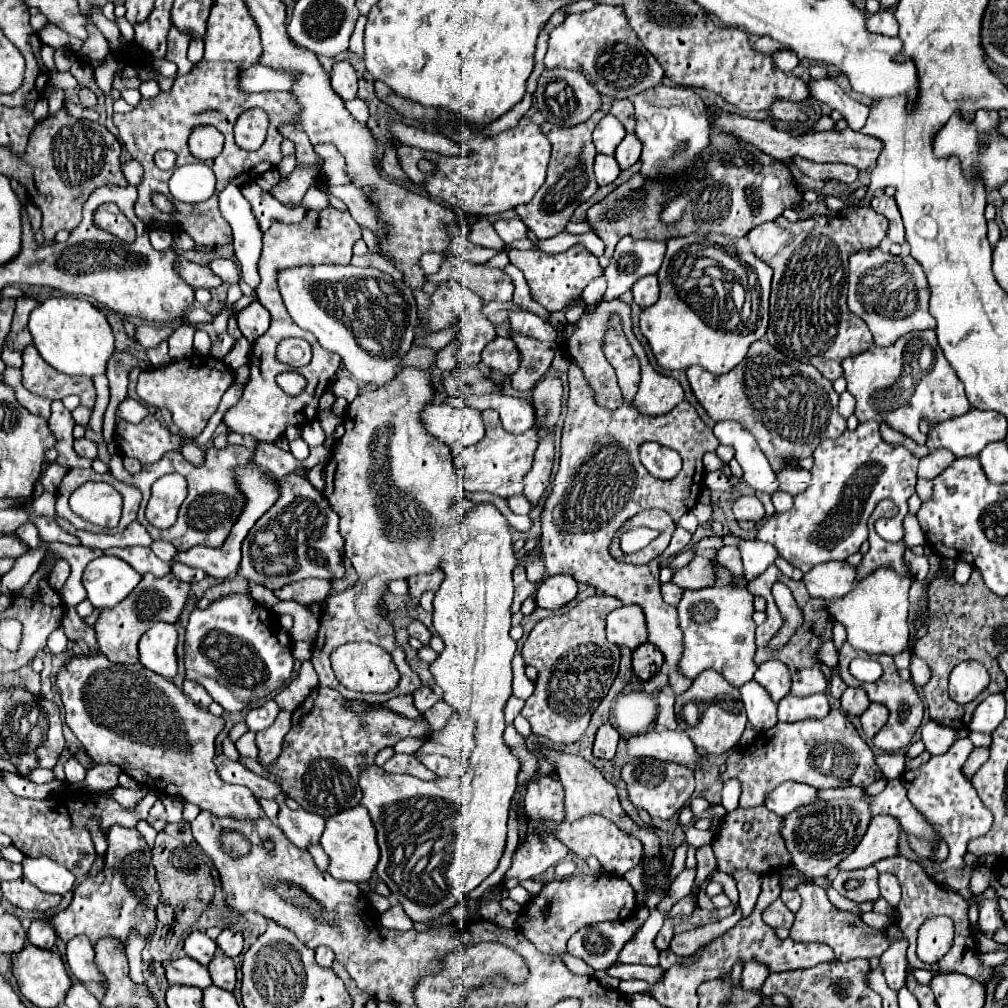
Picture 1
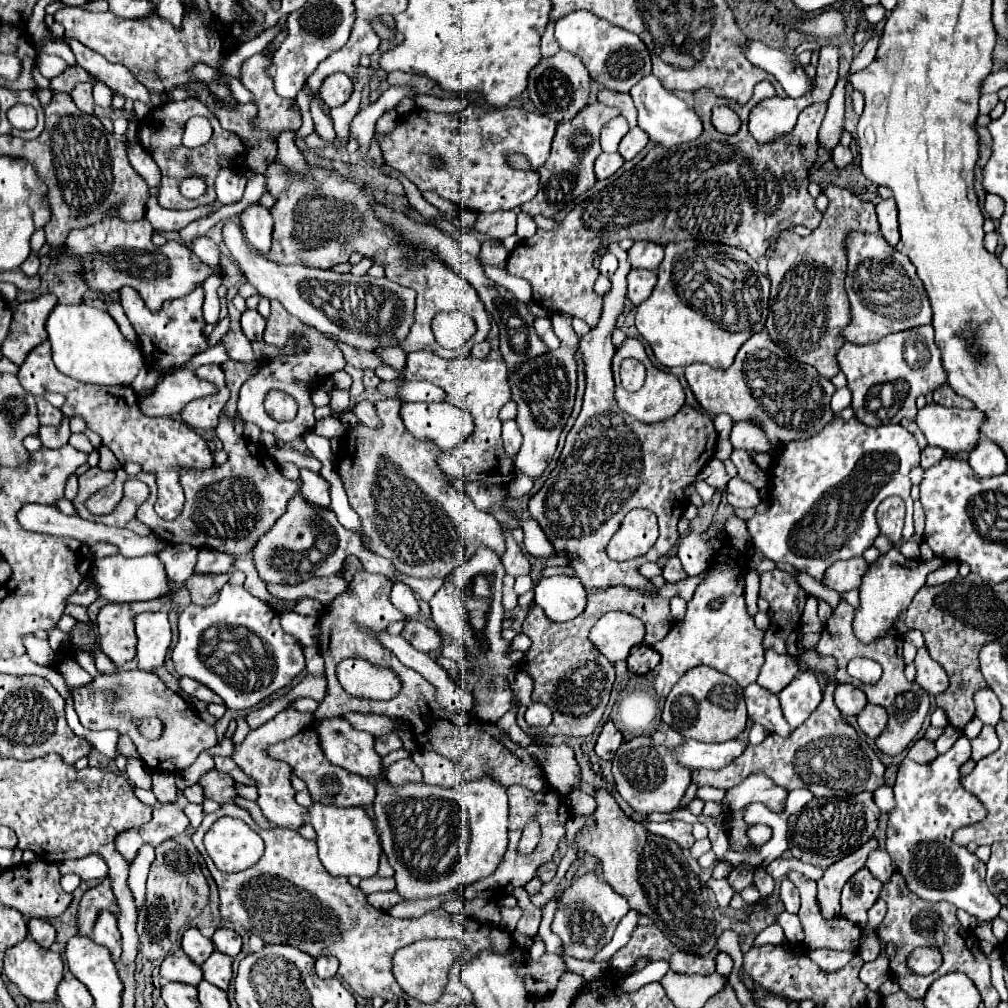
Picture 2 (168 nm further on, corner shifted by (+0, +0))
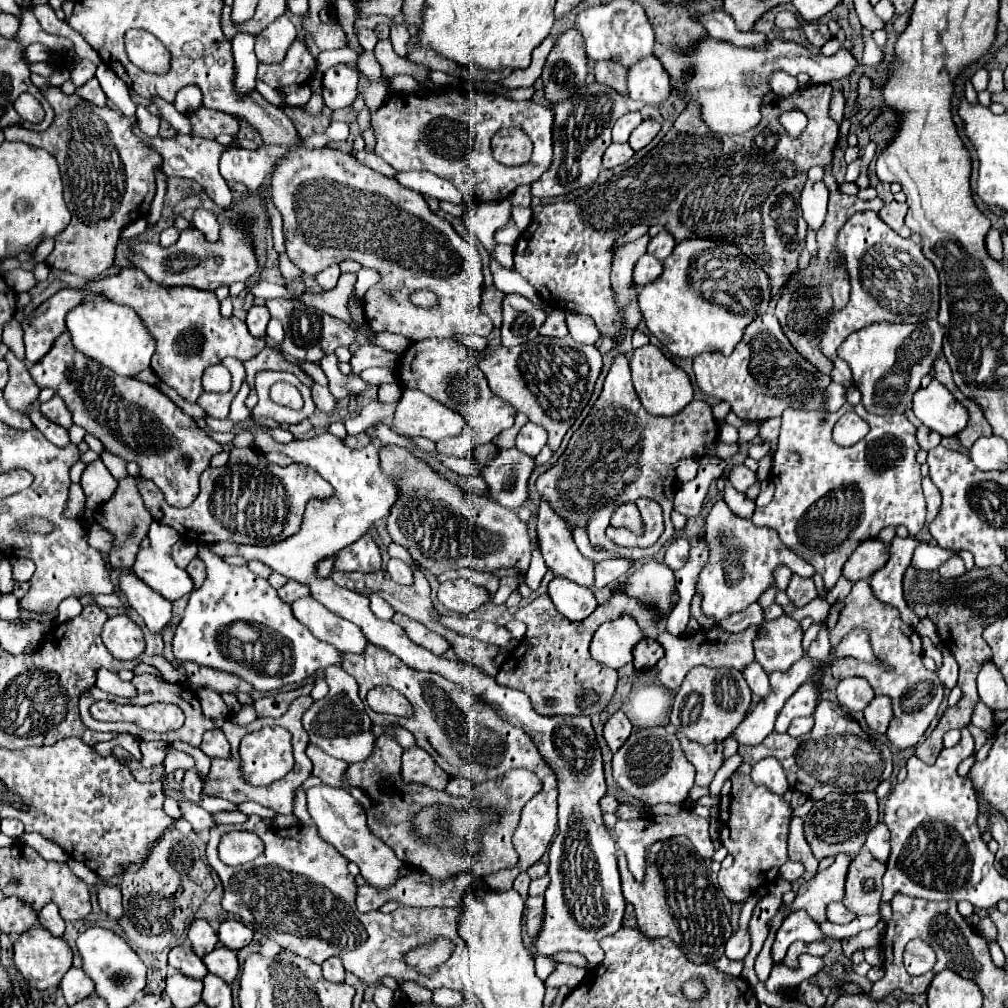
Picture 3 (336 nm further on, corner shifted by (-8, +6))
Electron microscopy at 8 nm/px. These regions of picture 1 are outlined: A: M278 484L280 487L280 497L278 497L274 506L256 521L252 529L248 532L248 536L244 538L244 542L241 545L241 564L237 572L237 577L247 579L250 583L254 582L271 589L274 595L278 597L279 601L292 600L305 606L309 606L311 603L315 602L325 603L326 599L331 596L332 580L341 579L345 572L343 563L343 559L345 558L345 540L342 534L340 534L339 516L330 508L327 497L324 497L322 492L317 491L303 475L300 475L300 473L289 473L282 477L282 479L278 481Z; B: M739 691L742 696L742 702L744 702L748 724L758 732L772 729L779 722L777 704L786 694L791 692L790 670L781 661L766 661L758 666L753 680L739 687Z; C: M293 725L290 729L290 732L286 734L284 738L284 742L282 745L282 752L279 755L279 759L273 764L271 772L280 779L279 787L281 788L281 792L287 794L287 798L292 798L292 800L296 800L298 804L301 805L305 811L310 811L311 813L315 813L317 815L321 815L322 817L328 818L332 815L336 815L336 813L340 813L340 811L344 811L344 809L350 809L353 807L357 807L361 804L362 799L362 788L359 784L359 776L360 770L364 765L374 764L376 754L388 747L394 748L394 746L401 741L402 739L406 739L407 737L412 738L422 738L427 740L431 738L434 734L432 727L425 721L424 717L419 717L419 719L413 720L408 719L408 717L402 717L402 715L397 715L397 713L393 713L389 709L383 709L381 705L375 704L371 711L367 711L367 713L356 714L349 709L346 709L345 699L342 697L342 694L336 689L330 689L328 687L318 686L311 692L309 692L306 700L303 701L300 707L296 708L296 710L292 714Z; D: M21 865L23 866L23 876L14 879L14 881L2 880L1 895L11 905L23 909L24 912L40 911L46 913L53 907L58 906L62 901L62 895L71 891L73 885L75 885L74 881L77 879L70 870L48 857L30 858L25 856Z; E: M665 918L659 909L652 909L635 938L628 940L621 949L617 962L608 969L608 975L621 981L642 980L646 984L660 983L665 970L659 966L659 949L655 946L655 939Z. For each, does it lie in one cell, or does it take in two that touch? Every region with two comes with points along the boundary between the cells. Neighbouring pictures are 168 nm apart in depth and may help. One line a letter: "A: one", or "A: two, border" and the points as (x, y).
A: two, border (330, 582), (326, 578), (311, 577), (287, 583), (273, 591)
B: two, border (753, 680), (766, 691), (777, 703)
C: one
D: two, border (22, 876), (25, 876), (41, 890), (61, 895)
E: two, border (616, 962), (637, 963), (658, 966)

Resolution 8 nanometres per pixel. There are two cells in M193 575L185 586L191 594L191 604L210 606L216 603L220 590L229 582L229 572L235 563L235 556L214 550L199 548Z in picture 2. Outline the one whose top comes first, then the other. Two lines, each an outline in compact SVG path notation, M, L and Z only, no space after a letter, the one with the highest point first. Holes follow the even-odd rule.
M212 548L199 549L193 574L210 575L231 572L235 563L235 556Z
M228 573L210 575L193 574L185 582L191 594L191 604L210 606L216 603L220 590L229 582Z

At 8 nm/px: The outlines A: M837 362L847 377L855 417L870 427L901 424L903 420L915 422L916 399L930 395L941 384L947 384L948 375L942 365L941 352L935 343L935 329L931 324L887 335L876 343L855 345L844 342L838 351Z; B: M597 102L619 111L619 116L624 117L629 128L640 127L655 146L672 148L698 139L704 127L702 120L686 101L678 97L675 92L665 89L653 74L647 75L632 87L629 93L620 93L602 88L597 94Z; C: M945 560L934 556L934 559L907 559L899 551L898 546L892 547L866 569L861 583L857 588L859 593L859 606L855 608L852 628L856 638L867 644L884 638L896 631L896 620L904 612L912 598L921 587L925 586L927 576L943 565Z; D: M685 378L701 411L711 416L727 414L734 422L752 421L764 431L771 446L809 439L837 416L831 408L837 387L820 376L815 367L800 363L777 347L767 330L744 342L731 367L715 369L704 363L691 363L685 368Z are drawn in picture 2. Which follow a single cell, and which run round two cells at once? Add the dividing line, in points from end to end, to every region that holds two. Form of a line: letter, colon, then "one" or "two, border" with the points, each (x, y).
A: one
B: two, border (629, 93), (636, 109), (637, 125)
C: one
D: one

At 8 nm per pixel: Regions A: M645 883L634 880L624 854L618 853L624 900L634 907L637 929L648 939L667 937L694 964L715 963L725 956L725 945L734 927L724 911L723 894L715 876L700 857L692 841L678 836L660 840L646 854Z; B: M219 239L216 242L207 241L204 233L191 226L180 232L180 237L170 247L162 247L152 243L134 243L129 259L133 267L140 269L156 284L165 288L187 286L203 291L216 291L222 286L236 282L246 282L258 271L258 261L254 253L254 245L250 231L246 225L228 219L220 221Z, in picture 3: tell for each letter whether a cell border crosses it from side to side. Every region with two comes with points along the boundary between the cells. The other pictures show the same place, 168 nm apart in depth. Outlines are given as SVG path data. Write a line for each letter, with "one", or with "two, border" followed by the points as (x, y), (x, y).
A: one
B: one

